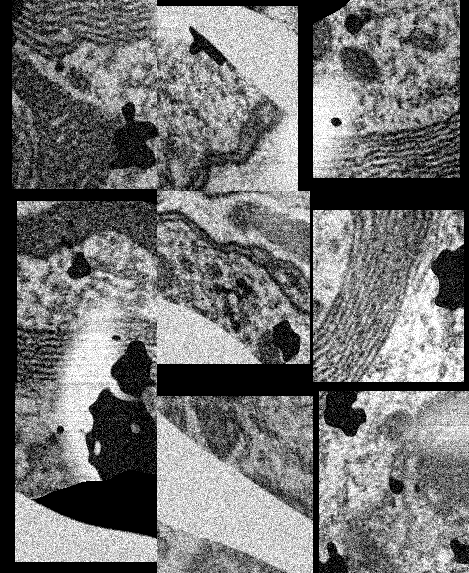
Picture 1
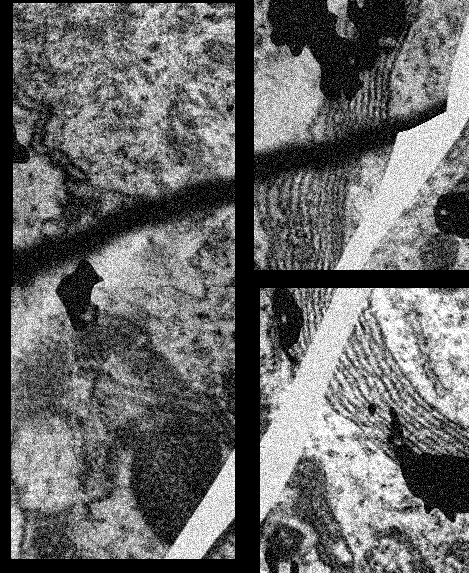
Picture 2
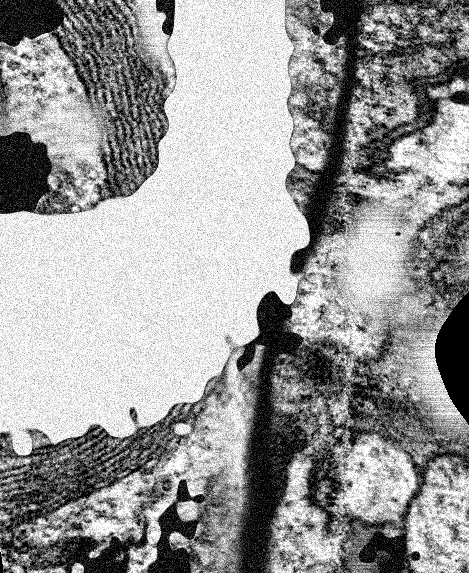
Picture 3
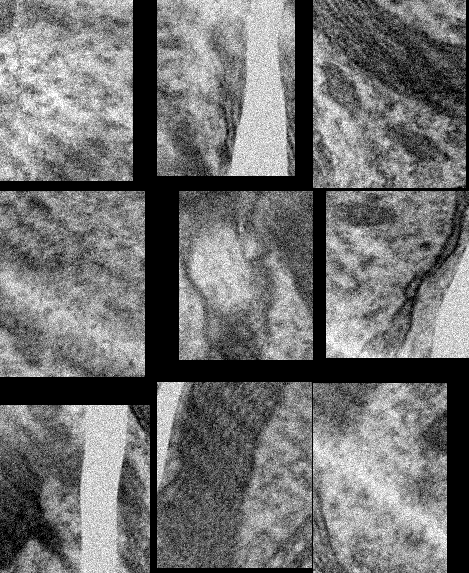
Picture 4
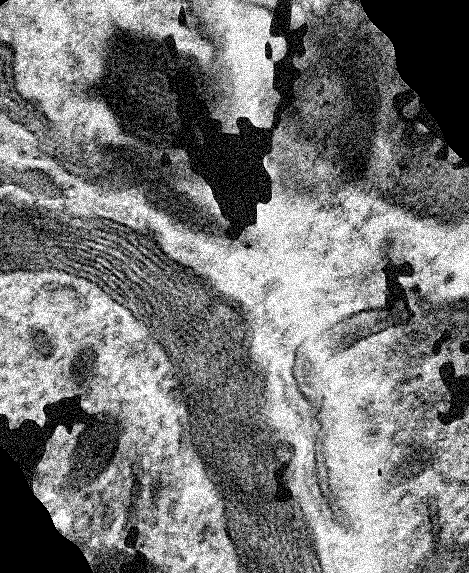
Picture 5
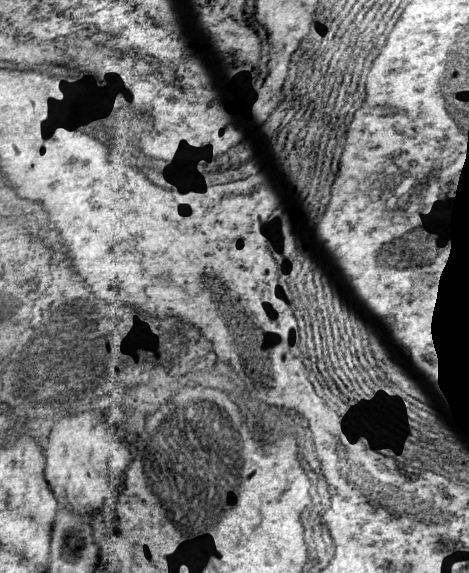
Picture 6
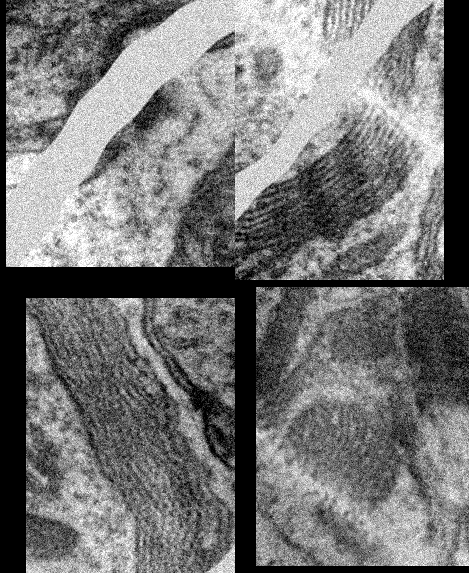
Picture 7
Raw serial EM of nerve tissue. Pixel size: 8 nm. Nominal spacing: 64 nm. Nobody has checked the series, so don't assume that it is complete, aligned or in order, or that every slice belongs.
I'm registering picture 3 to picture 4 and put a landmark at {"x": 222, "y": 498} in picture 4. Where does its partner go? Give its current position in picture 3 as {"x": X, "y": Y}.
{"x": 124, "y": 130}

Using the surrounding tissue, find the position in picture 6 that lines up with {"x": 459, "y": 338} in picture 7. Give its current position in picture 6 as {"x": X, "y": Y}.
{"x": 52, "y": 355}

